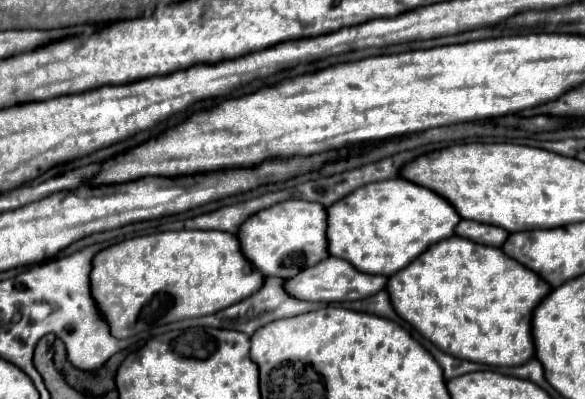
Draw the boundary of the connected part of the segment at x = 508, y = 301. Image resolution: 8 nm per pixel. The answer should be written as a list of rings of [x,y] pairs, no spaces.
[[[452,236],[420,254],[420,258],[400,270],[400,274],[388,278],[386,292],[390,294],[396,314],[446,354],[486,366],[522,366],[534,356],[530,336],[532,310],[550,292],[550,286],[532,270],[520,266],[520,262],[506,258],[500,248]]]

